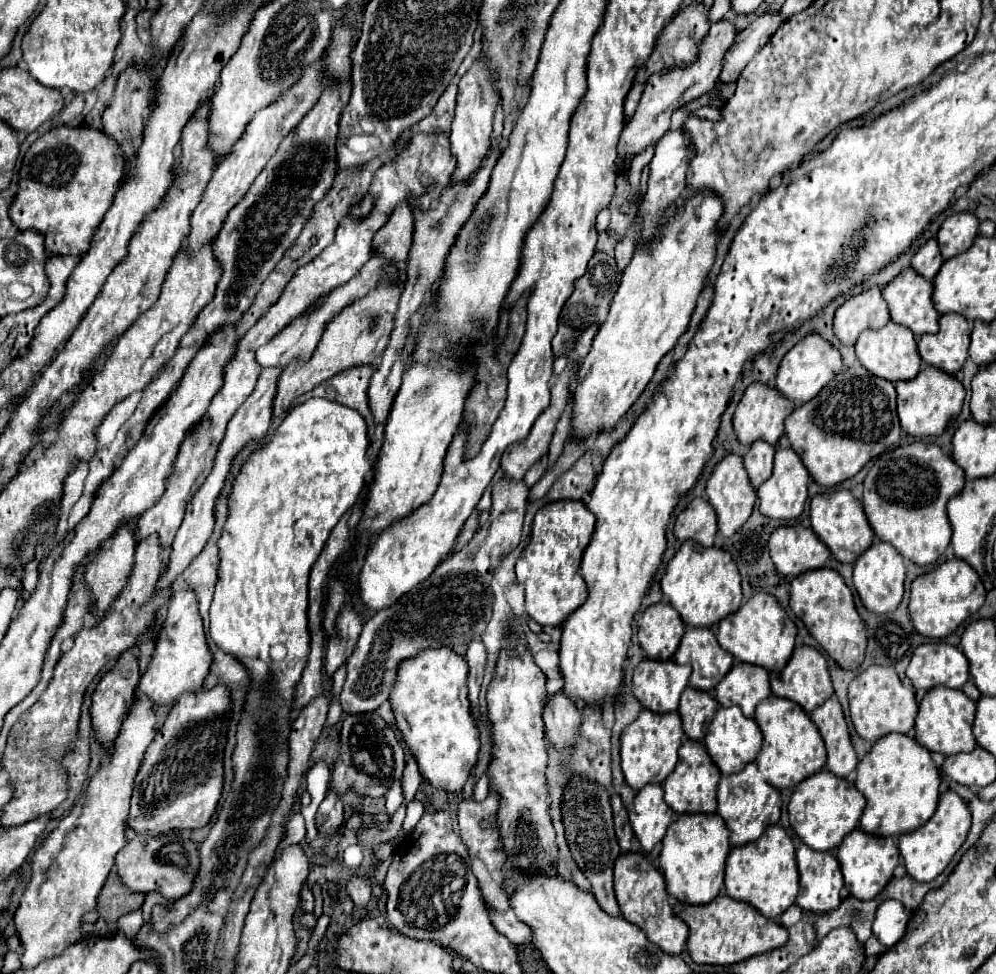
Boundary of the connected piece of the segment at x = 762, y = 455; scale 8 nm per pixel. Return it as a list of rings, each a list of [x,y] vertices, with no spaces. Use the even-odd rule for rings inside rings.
[[[757,439],[751,447],[749,453],[745,455],[745,469],[749,473],[751,485],[757,489],[773,469],[773,457],[775,457],[775,445],[769,445],[767,441]]]

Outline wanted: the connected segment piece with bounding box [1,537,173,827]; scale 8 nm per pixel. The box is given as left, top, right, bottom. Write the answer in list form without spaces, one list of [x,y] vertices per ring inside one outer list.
[[[157,537],[139,541],[135,567],[125,591],[117,597],[117,601],[113,601],[111,609],[99,623],[95,623],[91,629],[81,629],[81,633],[75,637],[75,645],[67,653],[63,653],[61,661],[55,665],[51,685],[45,689],[33,709],[23,713],[11,729],[5,749],[5,771],[9,773],[9,783],[15,785],[15,795],[1,817],[3,827],[15,827],[33,821],[53,811],[67,799],[69,773],[63,763],[77,741],[85,689],[109,663],[109,659],[119,659],[125,651],[135,647],[137,637],[151,629],[157,613],[165,613],[173,597],[171,587],[157,589],[159,577],[165,571],[161,551],[163,549]]]

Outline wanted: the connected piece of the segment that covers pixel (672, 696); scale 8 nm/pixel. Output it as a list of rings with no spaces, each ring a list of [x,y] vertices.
[[[643,659],[633,673],[633,693],[649,711],[677,711],[677,701],[689,683],[689,673],[689,665]]]

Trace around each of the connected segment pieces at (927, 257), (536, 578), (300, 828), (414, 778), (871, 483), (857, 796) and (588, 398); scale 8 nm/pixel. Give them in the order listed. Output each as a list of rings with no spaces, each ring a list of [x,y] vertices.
[[[929,239],[913,257],[911,267],[921,273],[927,281],[933,281],[933,277],[937,275],[939,267],[943,265],[943,257],[939,253],[939,245],[935,239]]]
[[[555,501],[537,511],[533,519],[531,541],[519,555],[515,573],[525,591],[525,613],[539,625],[559,627],[569,613],[587,599],[587,587],[581,577],[581,553],[593,537],[595,517],[581,501]]]
[[[292,813],[285,825],[285,835],[279,847],[303,841],[306,835],[305,821],[301,813]]]
[[[409,753],[407,755],[407,765],[405,765],[405,771],[403,771],[403,797],[405,797],[405,801],[415,799],[419,783],[421,783],[421,773],[417,769],[415,757]]]
[[[909,443],[881,453],[873,459],[863,485],[863,509],[881,541],[891,543],[915,565],[931,565],[945,553],[951,541],[945,505],[963,489],[965,473],[937,445]]]
[[[821,769],[795,787],[789,801],[789,821],[805,845],[809,845],[811,849],[829,851],[839,847],[843,837],[857,827],[863,809],[865,797],[861,791],[857,791],[851,779],[833,777],[833,773]]]
[[[701,191],[661,223],[663,231],[653,245],[635,251],[629,267],[623,271],[607,319],[599,325],[591,351],[579,365],[569,431],[573,443],[585,443],[591,437],[609,433],[645,391],[659,361],[685,333],[697,297],[715,263],[715,247],[721,239],[715,225],[721,213],[721,199]]]

